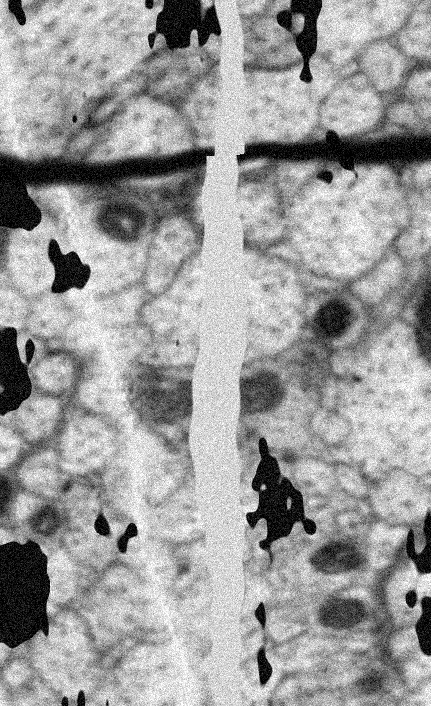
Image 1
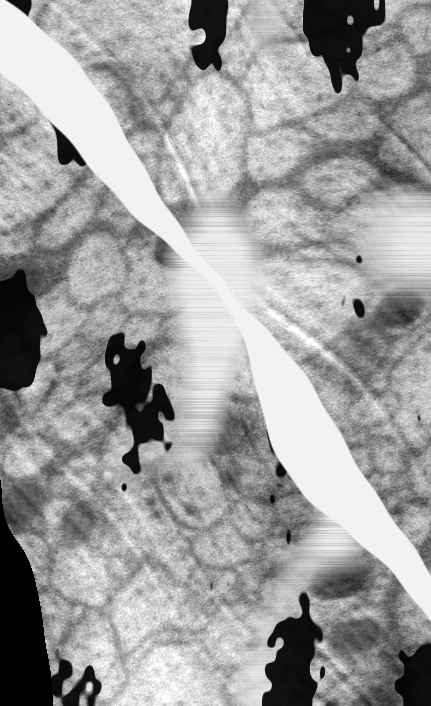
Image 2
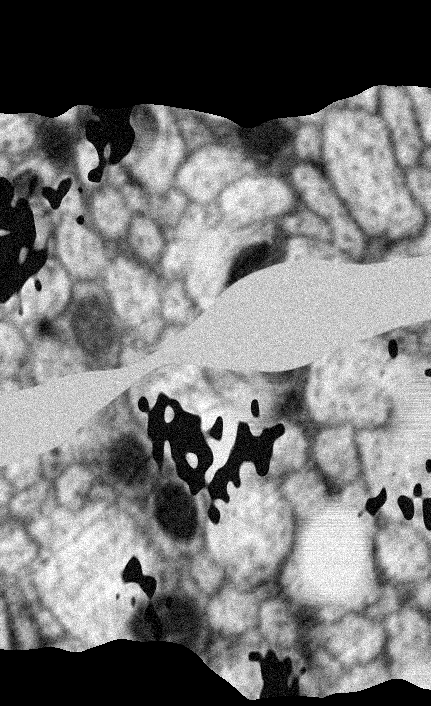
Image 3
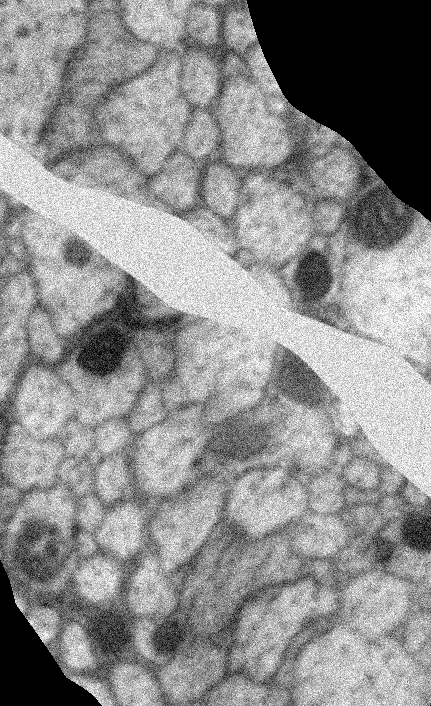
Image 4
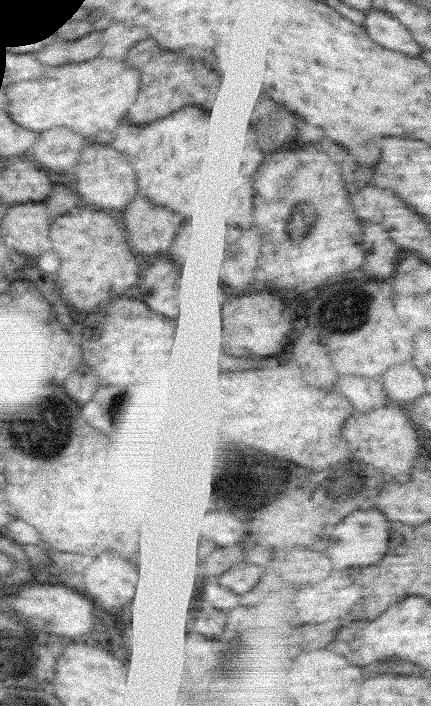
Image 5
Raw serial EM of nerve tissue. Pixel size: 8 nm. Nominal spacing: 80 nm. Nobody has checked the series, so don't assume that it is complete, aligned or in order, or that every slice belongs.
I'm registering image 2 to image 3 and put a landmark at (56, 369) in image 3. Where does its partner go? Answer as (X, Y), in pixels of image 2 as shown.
(258, 465)

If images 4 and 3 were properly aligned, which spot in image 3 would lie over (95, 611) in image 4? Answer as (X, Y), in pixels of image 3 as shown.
(78, 144)

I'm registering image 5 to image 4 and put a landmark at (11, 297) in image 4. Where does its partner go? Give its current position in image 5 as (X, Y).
(384, 204)

